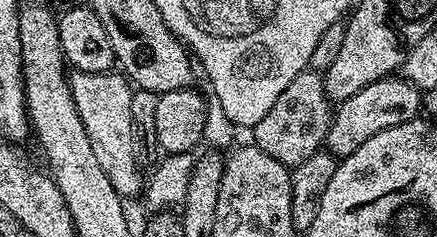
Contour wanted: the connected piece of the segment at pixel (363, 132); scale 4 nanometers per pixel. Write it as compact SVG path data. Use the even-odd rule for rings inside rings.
M392 74L365 86L365 90L357 90L353 98L338 101L331 117L331 125L325 141L326 151L336 158L353 154L361 142L373 138L373 134L381 134L381 130L389 130L389 126L401 126L401 122L416 119L421 112L421 92L418 88L403 79L402 75Z

